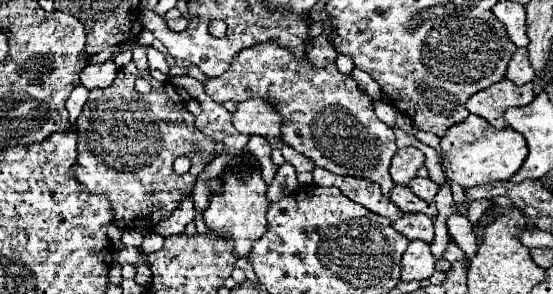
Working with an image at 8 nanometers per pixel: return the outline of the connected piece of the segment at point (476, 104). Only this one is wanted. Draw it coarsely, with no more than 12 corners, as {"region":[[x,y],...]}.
{"region":[[501,79],[475,93],[467,111],[503,129],[507,107],[529,105],[533,85]]}

